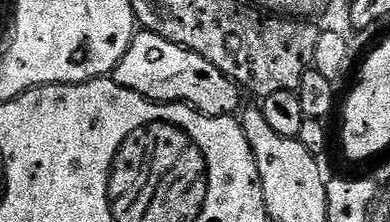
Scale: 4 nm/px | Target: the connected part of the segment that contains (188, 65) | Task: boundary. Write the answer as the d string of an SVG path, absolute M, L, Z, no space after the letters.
M142 28L135 33L128 52L124 52L112 77L116 84L151 98L153 102L181 102L183 106L190 106L213 118L234 116L240 110L240 87L237 82L220 72L220 68L208 64L204 56L177 46L153 30Z

